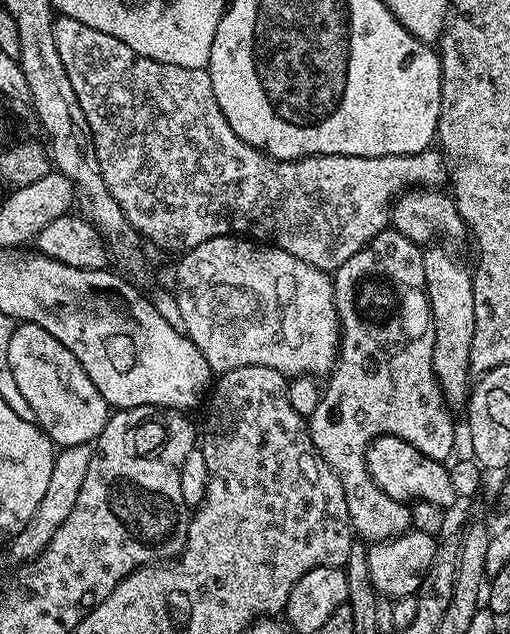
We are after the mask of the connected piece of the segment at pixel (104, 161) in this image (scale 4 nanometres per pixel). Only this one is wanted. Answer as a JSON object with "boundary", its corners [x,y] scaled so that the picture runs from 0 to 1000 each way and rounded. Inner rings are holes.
{"boundary":[[[124,25],[110,30],[106,63],[114,69],[114,88],[122,88],[122,101],[129,101],[129,120],[137,120],[137,132],[145,132],[145,151],[153,151],[153,164],[161,164],[161,177],[169,177],[173,185],[192,259],[200,278],[208,284],[208,297],[216,297],[216,309],[224,309],[224,315],[231,315],[239,334],[255,347],[255,353],[265,363],[282,356],[282,344],[275,344],[275,331],[282,331],[282,338],[290,338],[290,312],[314,312],[314,325],[306,325],[306,338],[298,338],[298,356],[306,356],[306,350],[314,350],[314,331],[322,331],[322,344],[329,344],[329,331],[337,331],[337,338],[353,338],[353,325],[345,325],[345,319],[353,319],[353,312],[369,312],[369,293],[376,293],[376,306],[384,306],[384,293],[400,293],[400,300],[416,300],[416,293],[455,293],[455,300],[424,300],[424,306],[463,306],[463,312],[471,312],[471,325],[478,325],[478,356],[471,356],[471,372],[478,372],[486,363],[494,363],[486,374],[494,379],[502,379],[508,369],[533,369],[531,386],[551,388],[561,397],[569,397],[569,404],[576,404],[616,423],[637,429],[657,429],[665,420],[678,416],[678,410],[686,410],[686,404],[694,404],[712,388],[733,380],[751,363],[763,361],[769,322],[786,301],[794,297],[822,293],[863,297],[873,292],[875,282],[880,279],[880,263],[871,263],[873,244],[855,233],[841,233],[825,243],[767,243],[747,249],[671,246],[669,243],[620,243],[614,249],[584,249],[576,256],[555,256],[543,249],[529,249],[518,238],[502,237],[490,227],[475,222],[459,208],[459,202],[451,202],[451,196],[443,196],[443,183],[435,177],[435,170],[427,170],[427,158],[420,158],[420,132],[412,132],[406,109],[349,107],[349,101],[318,101],[310,95],[271,88],[271,82],[263,82],[263,76],[239,69],[239,63],[231,63],[208,50],[192,50],[184,44],[176,44],[176,38],[161,38],[161,32]]]}

